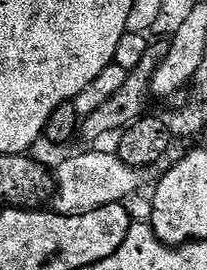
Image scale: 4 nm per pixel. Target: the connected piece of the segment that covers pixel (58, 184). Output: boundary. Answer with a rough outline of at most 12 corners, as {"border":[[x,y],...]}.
{"border":[[116,152],[77,153],[55,169],[51,205],[79,215],[141,185]]}

